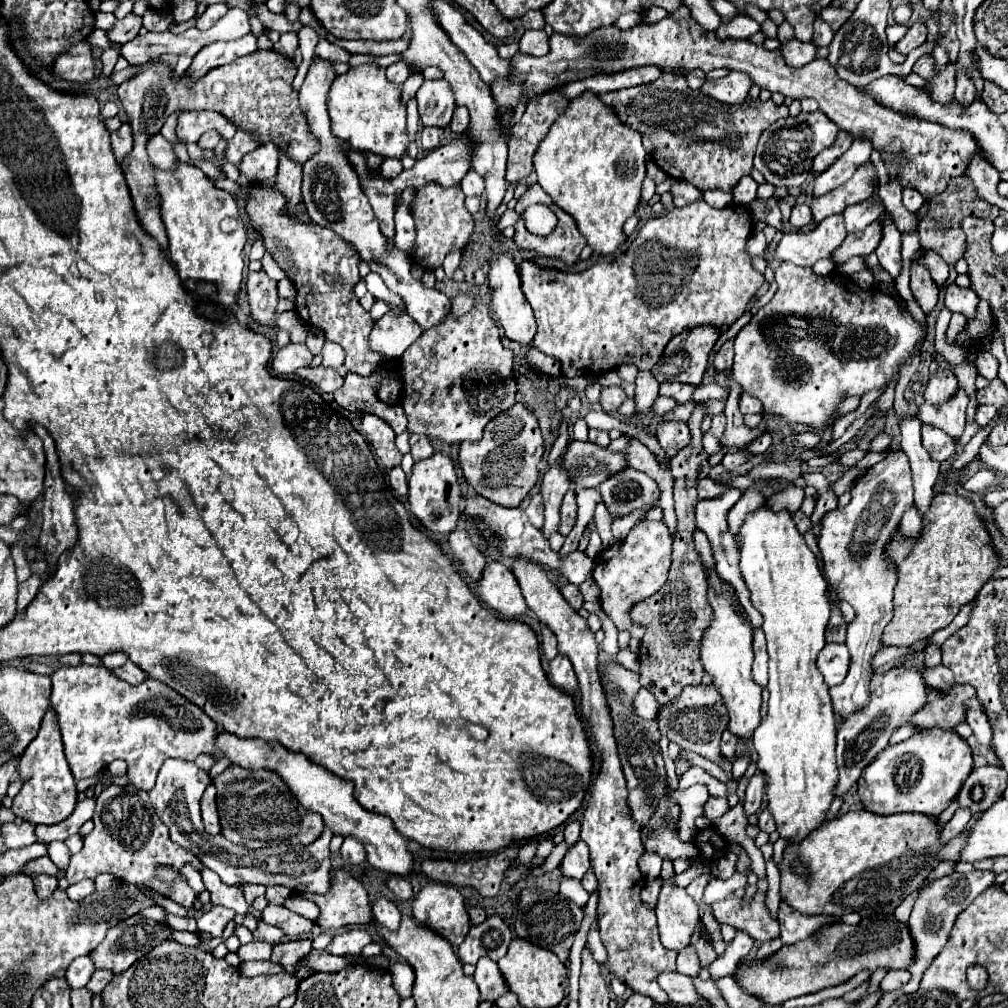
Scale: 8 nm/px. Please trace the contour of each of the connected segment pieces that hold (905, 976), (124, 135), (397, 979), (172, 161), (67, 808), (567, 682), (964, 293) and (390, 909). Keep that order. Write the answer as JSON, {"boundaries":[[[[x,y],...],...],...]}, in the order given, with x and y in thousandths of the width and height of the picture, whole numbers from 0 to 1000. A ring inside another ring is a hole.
{"boundaries":[[[[883,962],[883,964],[877,968],[877,972],[873,974],[873,982],[875,982],[875,984],[893,982],[901,972],[903,972],[903,964],[901,964],[901,962]]],[[[121,123],[115,131],[109,133],[111,139],[111,149],[115,159],[121,159],[121,155],[125,155],[125,151],[129,151],[131,147],[131,131],[129,131],[129,123]]],[[[393,954],[387,958],[389,970],[391,970],[391,980],[399,990],[409,988],[409,978],[411,978],[411,964],[403,954]]],[[[151,135],[149,137],[149,143],[147,143],[147,155],[149,155],[149,161],[155,165],[155,167],[161,167],[161,169],[169,169],[169,167],[175,167],[175,153],[171,149],[171,143],[161,135]]],[[[50,700],[44,708],[38,730],[28,738],[26,746],[20,752],[20,768],[22,768],[22,772],[30,772],[30,776],[24,776],[22,784],[14,792],[12,806],[18,812],[34,815],[34,817],[58,817],[58,815],[65,813],[75,800],[75,790],[77,790],[75,774],[71,772],[69,760],[63,752],[60,720],[58,720],[58,714],[54,708],[56,706]]],[[[554,649],[550,655],[546,655],[546,673],[550,677],[552,683],[563,687],[569,690],[569,687],[573,685],[573,675],[571,675],[571,667],[565,659],[565,655],[562,655],[563,651]]],[[[942,282],[938,286],[937,292],[937,302],[942,310],[952,310],[958,313],[958,317],[966,317],[968,315],[968,308],[970,308],[970,300],[972,296],[968,294],[966,288],[962,286],[952,286],[948,282]]],[[[377,889],[369,895],[369,905],[371,905],[371,911],[379,917],[379,919],[385,919],[387,923],[395,921],[397,917],[397,903],[395,899],[391,897],[391,893],[383,891],[383,889]]]]}

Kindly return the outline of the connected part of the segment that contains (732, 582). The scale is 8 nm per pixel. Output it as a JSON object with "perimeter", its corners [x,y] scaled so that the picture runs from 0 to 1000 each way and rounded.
{"perimeter":[[[722,486],[720,492],[714,492],[712,496],[694,496],[690,500],[690,524],[694,524],[696,528],[700,528],[702,536],[704,536],[704,540],[708,544],[708,552],[710,552],[710,565],[712,565],[710,569],[712,569],[712,573],[718,579],[722,579],[726,583],[726,587],[728,587],[728,601],[732,603],[734,611],[746,623],[756,623],[756,609],[746,601],[746,597],[744,597],[744,585],[742,585],[742,581],[740,581],[740,577],[736,573],[736,567],[734,567],[734,550],[728,544],[730,532],[722,528],[722,520],[720,520],[720,510],[730,500],[730,496],[734,494],[734,490],[736,490],[734,486]]]}

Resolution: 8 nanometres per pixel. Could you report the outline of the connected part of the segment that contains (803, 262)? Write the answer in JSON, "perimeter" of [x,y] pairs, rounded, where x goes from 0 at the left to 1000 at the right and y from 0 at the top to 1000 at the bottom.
{"perimeter":[[[835,212],[823,214],[812,222],[808,230],[802,232],[778,232],[768,248],[768,254],[776,260],[786,260],[790,264],[808,264],[813,256],[825,258],[825,252],[839,236],[839,226]]]}

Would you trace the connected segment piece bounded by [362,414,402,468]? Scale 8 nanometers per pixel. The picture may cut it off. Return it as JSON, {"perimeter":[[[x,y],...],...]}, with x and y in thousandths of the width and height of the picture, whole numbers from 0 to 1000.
{"perimeter":[[[361,411],[359,413],[359,427],[361,427],[363,438],[367,440],[367,444],[371,446],[371,450],[377,454],[377,458],[383,464],[391,464],[397,460],[399,450],[395,448],[395,444],[391,440],[393,431],[381,417],[377,417],[371,411]]]}

